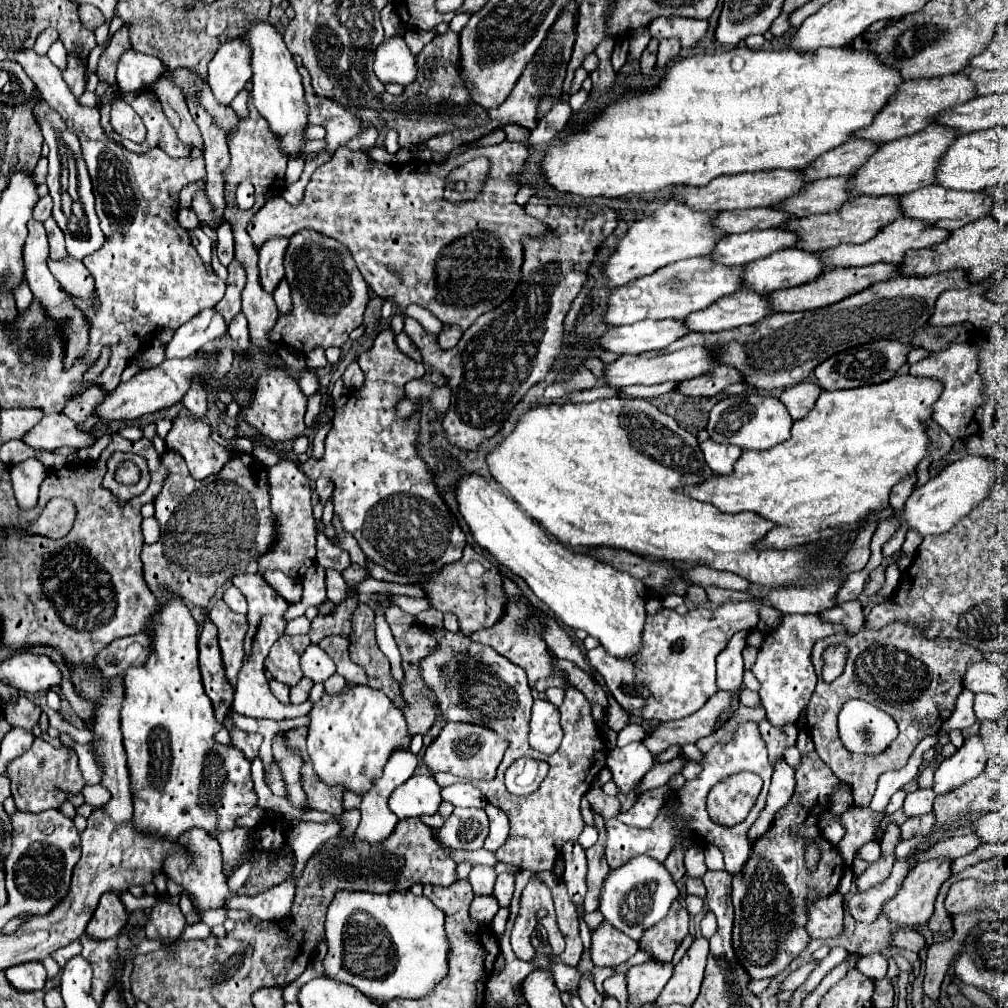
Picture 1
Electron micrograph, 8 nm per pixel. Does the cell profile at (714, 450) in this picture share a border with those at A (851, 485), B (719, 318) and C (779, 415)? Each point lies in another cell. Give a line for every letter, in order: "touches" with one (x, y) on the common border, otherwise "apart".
A: touches (733, 466)
B: apart
C: touches (727, 443)

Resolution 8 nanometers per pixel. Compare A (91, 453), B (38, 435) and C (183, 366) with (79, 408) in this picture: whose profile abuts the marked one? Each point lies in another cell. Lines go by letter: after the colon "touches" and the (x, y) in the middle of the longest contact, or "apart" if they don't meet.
A: apart
B: touches (70, 419)
C: touches (97, 404)

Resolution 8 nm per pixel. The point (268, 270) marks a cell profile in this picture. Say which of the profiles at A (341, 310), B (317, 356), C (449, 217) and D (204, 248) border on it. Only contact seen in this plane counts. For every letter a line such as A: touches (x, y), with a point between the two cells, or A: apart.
A: touches (283, 258)
B: apart
C: touches (273, 238)
D: apart

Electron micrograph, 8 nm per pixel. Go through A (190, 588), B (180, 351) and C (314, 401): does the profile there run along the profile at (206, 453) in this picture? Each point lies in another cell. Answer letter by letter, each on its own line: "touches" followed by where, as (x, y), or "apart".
A: touches (189, 470)
B: apart
C: apart

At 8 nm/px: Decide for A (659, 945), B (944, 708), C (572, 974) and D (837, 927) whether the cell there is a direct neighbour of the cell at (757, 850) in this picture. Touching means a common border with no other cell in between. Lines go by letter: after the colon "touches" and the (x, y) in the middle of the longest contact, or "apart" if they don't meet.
A: apart
B: touches (827, 766)
C: apart
D: touches (806, 911)

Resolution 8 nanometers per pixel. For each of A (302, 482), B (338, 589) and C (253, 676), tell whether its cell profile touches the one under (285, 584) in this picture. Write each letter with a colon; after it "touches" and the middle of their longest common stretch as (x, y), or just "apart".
A: touches (281, 571)
B: apart
C: touches (274, 589)

